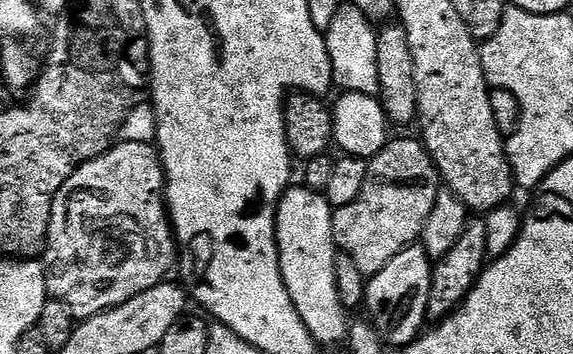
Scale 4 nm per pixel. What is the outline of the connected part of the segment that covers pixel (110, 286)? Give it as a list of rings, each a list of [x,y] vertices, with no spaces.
[[[119,141],[112,146],[111,150],[99,155],[96,159],[91,159],[88,163],[82,163],[61,185],[57,197],[53,201],[51,210],[51,220],[49,221],[49,233],[47,234],[47,250],[41,256],[43,271],[47,274],[47,294],[59,303],[64,303],[69,309],[71,316],[77,321],[92,319],[94,315],[99,315],[103,311],[113,309],[133,297],[137,293],[145,293],[145,289],[153,289],[158,283],[164,282],[167,275],[172,274],[177,263],[177,244],[175,233],[171,230],[171,221],[167,214],[167,204],[165,202],[165,172],[163,162],[159,160],[159,152],[152,144],[138,143],[137,141]]]

